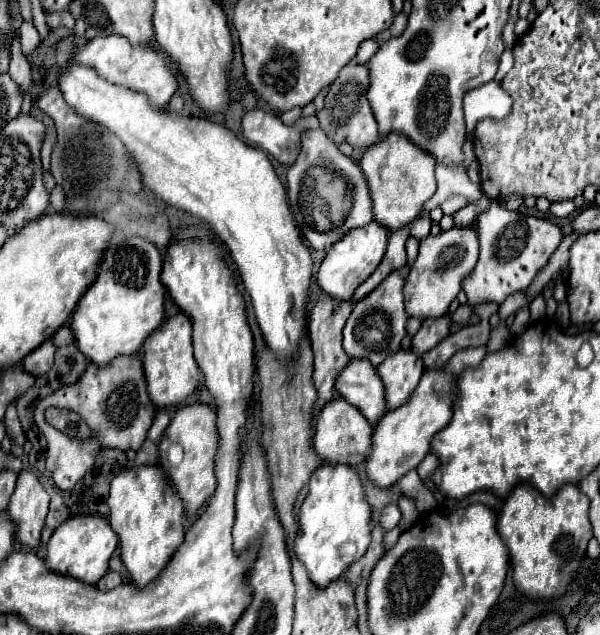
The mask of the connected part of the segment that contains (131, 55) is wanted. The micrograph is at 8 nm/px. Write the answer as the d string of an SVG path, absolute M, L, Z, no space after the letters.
M108 35L108 37L96 37L88 41L86 47L82 47L74 57L74 63L84 63L94 67L104 79L110 83L120 83L124 87L130 87L132 91L146 93L152 101L152 105L168 105L170 97L178 89L176 75L172 73L168 61L160 57L160 53L148 45L130 45L126 37L120 35Z

